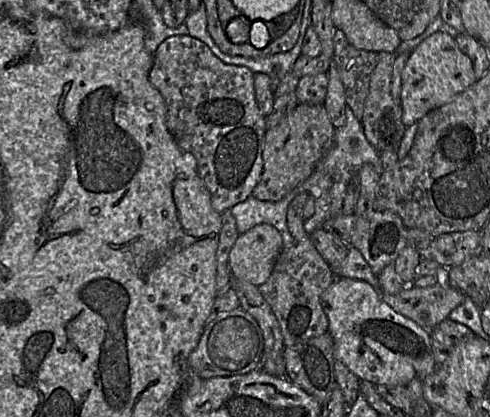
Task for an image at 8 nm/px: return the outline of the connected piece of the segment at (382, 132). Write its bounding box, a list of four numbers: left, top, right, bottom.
[333,29,406,151]

